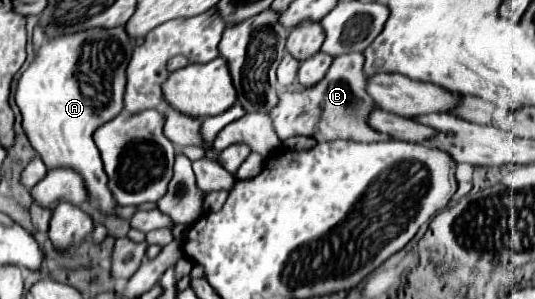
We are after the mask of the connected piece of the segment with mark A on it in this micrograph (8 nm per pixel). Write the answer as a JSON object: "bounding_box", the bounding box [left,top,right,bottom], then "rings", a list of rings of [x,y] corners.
{"bounding_box":[16,28,132,214],"rings":[[[92,28],[86,32],[78,32],[74,36],[60,36],[48,40],[36,54],[34,64],[22,74],[18,90],[16,90],[16,104],[24,116],[22,126],[32,144],[38,152],[42,162],[48,170],[54,168],[70,168],[74,172],[82,172],[82,180],[90,200],[96,200],[96,208],[102,214],[116,214],[116,200],[108,188],[108,176],[102,168],[100,152],[92,140],[92,134],[112,118],[116,118],[124,108],[124,88],[126,88],[126,66],[130,62],[132,48],[130,36],[124,28]]]}

